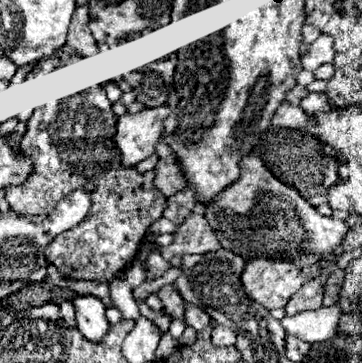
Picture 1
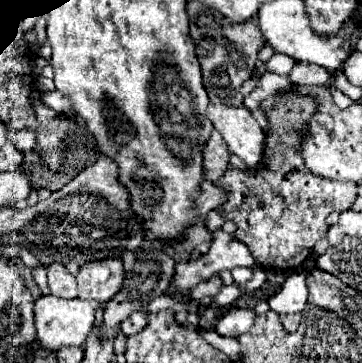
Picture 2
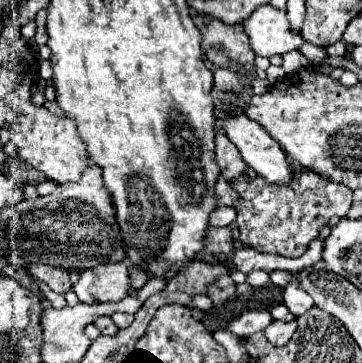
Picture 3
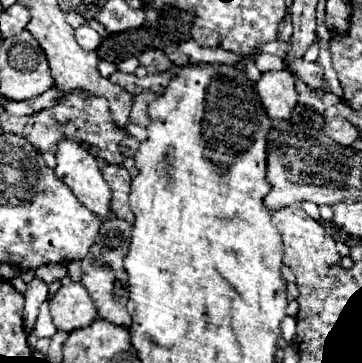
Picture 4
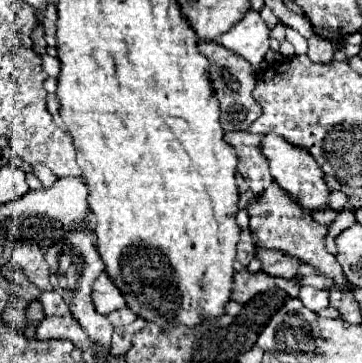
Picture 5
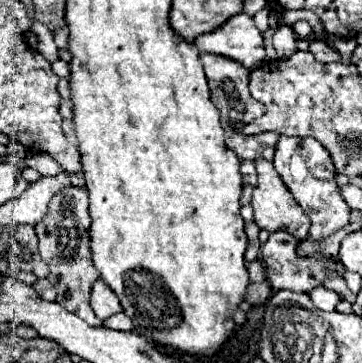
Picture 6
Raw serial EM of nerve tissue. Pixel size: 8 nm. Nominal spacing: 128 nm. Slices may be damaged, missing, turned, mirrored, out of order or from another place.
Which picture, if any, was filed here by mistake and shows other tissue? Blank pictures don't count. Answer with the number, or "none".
none

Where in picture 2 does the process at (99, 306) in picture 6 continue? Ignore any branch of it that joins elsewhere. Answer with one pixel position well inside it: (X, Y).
(101, 280)

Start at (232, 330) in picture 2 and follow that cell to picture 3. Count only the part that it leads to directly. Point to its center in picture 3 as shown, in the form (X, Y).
(250, 322)

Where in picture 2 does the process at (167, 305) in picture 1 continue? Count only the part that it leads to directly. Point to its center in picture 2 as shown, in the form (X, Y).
(207, 289)

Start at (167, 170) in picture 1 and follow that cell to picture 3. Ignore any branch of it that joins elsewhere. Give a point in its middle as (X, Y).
(228, 157)

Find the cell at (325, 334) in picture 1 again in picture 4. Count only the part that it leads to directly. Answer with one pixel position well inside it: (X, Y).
(337, 19)

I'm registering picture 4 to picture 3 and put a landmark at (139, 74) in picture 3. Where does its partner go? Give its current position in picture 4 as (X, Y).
(197, 296)

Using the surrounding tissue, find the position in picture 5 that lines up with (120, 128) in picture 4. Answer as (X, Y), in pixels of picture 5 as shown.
(253, 219)

